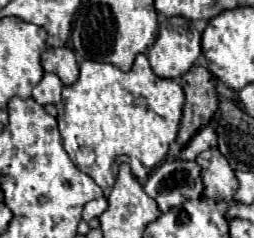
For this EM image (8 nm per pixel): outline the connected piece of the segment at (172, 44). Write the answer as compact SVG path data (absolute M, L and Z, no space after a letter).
M169 17L159 25L159 37L147 57L157 77L177 79L201 55L201 33L185 17Z

